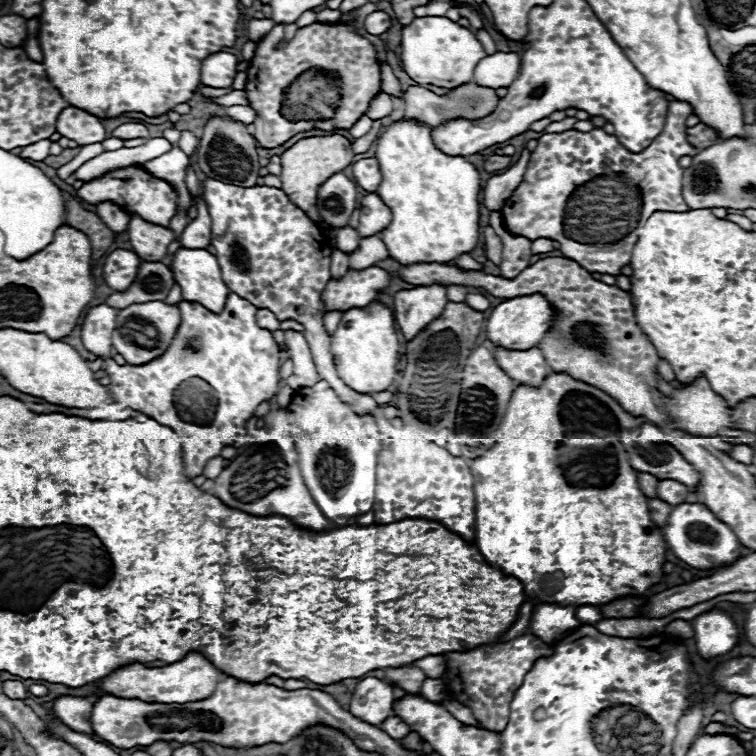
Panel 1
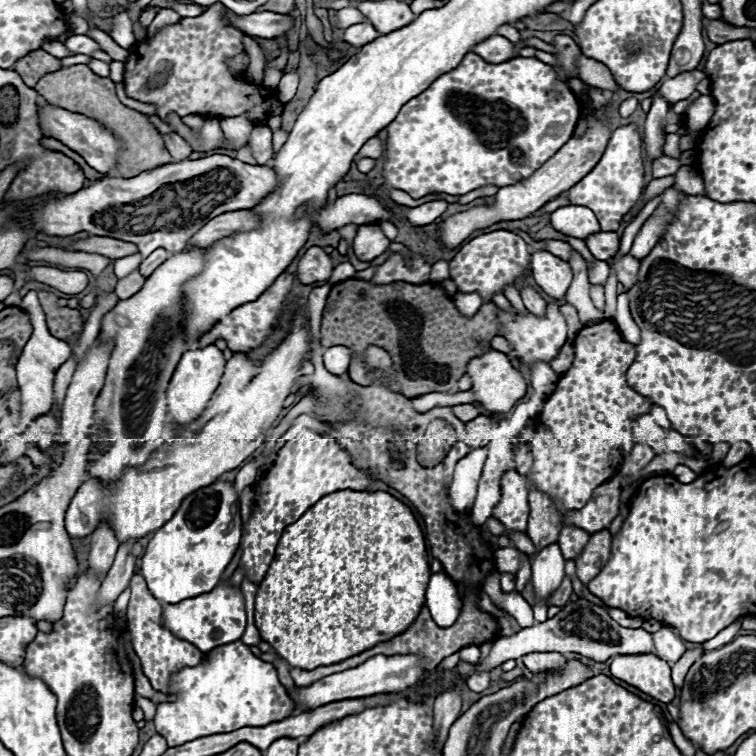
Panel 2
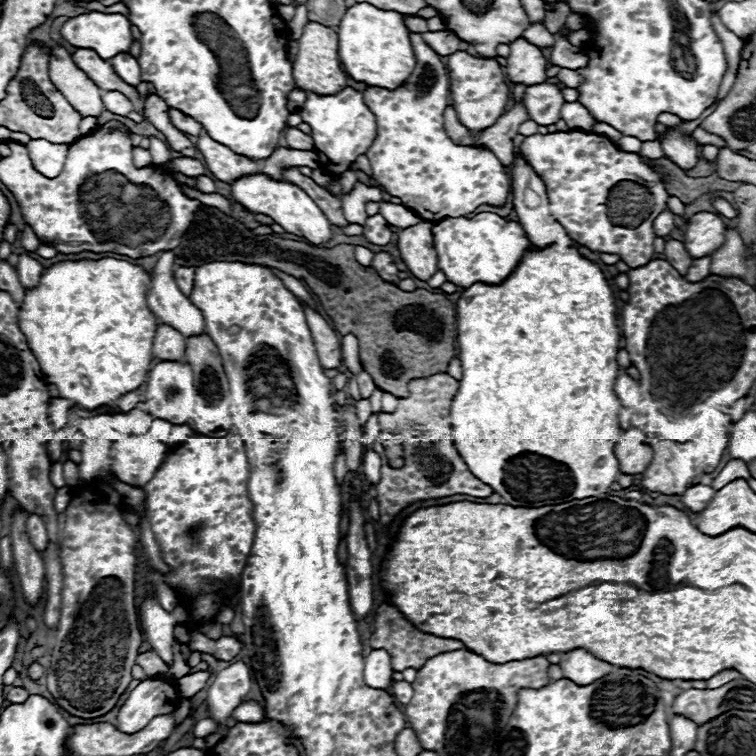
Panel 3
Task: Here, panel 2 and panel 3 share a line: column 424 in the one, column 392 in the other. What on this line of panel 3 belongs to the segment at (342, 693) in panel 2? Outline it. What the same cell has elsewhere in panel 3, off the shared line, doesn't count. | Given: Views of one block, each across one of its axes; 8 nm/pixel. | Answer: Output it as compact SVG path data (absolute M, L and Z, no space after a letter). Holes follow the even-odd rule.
M372 650L364 658L364 682L376 690L386 690L392 684L392 664L386 650Z

